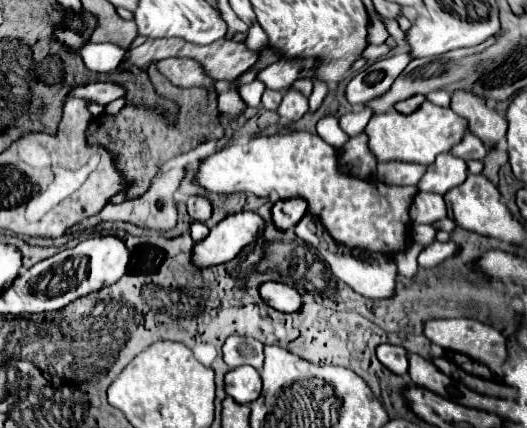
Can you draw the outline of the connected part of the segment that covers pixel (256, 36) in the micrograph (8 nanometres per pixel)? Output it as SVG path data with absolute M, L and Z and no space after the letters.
M253 22L253 24L249 26L245 44L247 44L251 50L255 50L255 52L261 52L261 50L267 46L267 34L265 34L263 28L259 26L259 22Z

